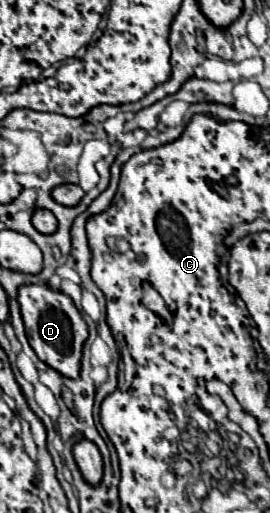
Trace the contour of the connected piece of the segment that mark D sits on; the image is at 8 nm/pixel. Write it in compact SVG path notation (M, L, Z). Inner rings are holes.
M27 283L19 287L17 301L21 307L21 317L25 321L29 343L35 349L37 357L49 367L57 369L61 375L77 379L81 349L87 339L87 323L79 309L73 305L73 299L61 291L53 291L49 285Z

